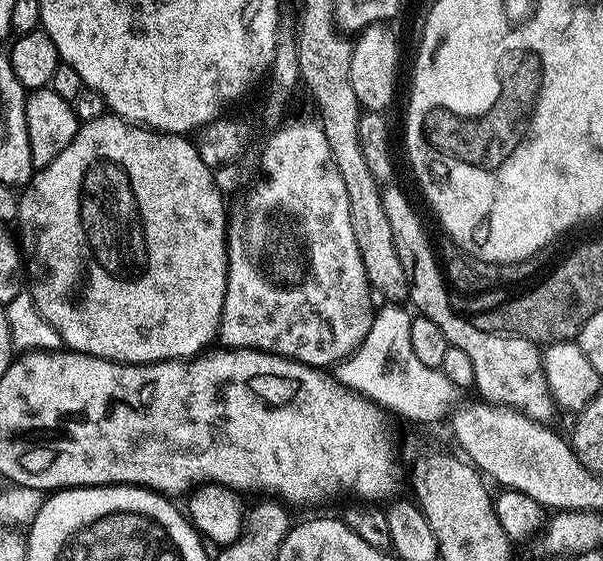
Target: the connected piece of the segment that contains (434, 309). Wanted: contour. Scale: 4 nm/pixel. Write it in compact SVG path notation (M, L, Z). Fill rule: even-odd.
M390 186L384 192L387 218L391 221L391 233L395 233L395 249L399 252L399 261L403 264L403 273L407 273L410 304L417 306L417 315L426 315L439 330L451 347L463 349L471 366L475 369L473 387L480 398L487 403L496 403L502 407L512 407L521 411L530 419L549 421L555 412L552 395L546 383L545 371L541 365L542 348L538 344L520 339L514 335L496 335L483 333L474 324L472 318L453 308L449 296L446 276L442 268L437 267L437 255L433 252L433 243L425 232L425 223L421 215L409 204L409 199L399 188Z

